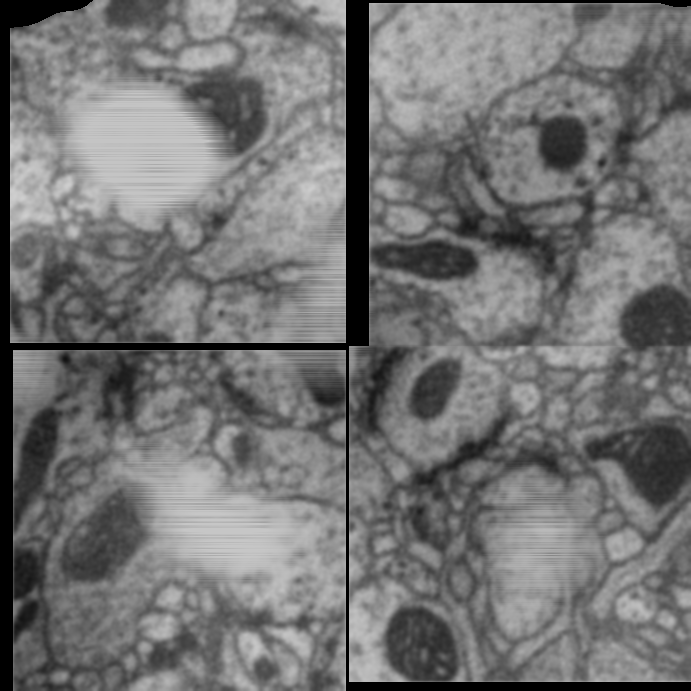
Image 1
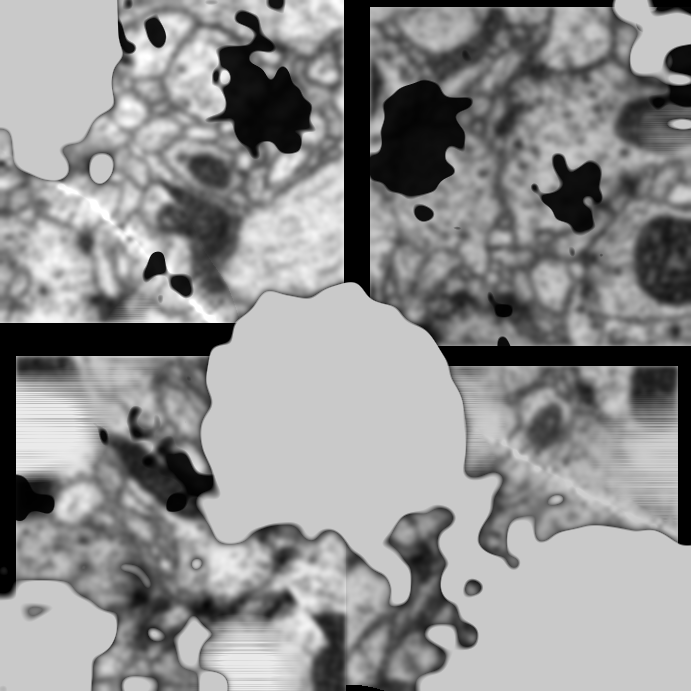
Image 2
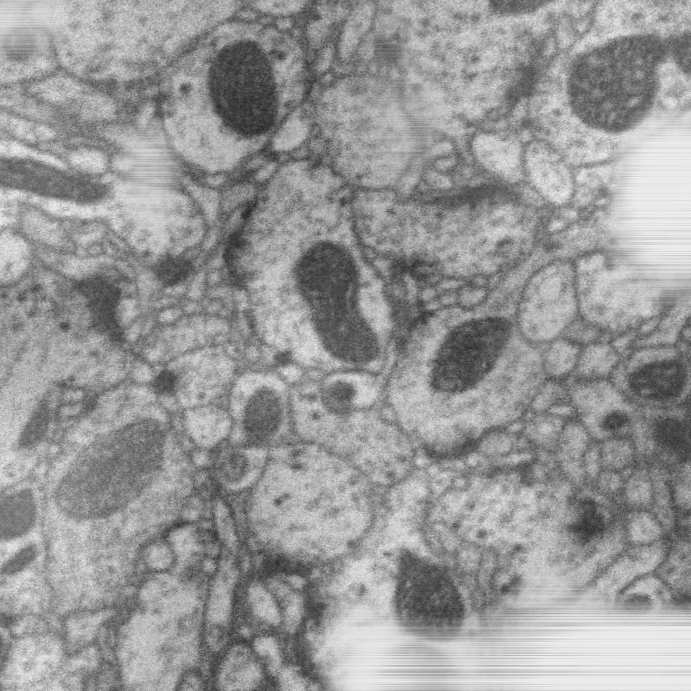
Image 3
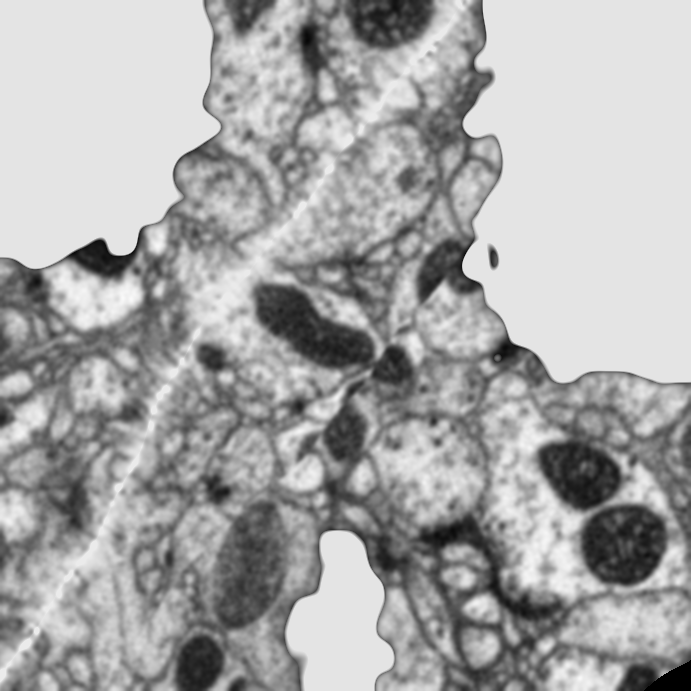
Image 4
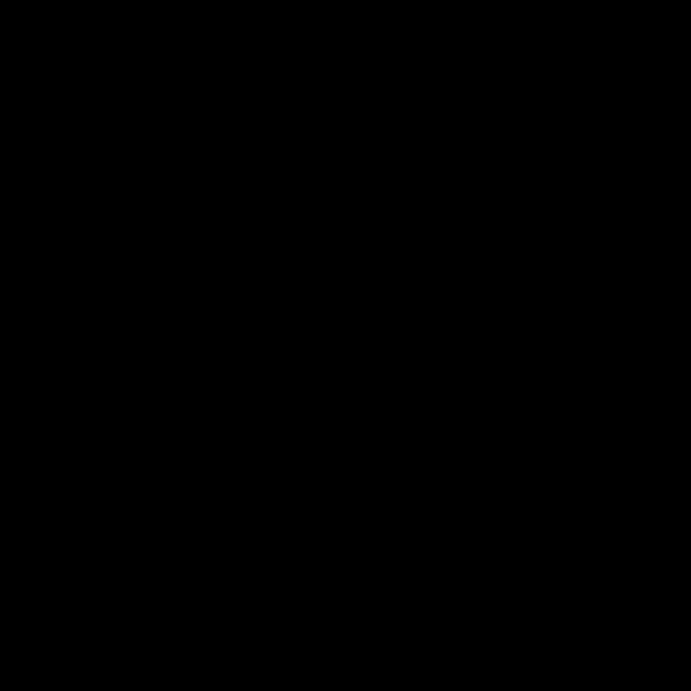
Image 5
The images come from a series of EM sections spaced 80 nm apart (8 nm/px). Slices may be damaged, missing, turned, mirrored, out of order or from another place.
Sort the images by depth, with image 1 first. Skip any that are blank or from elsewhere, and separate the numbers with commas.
1, 2, 3, 4

